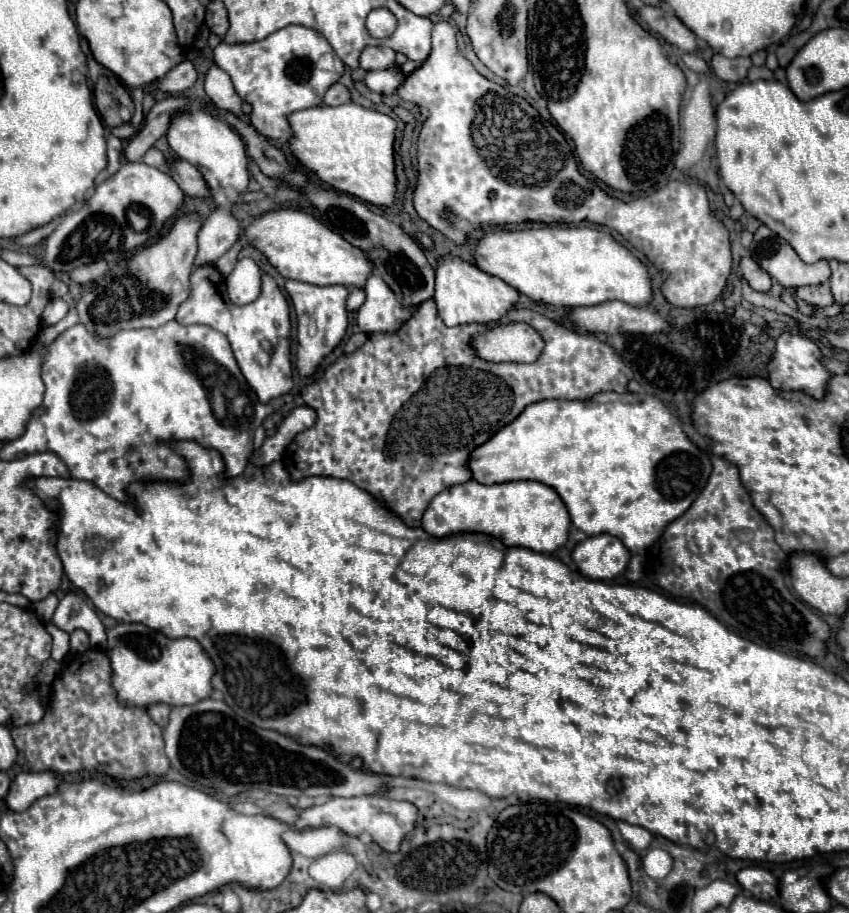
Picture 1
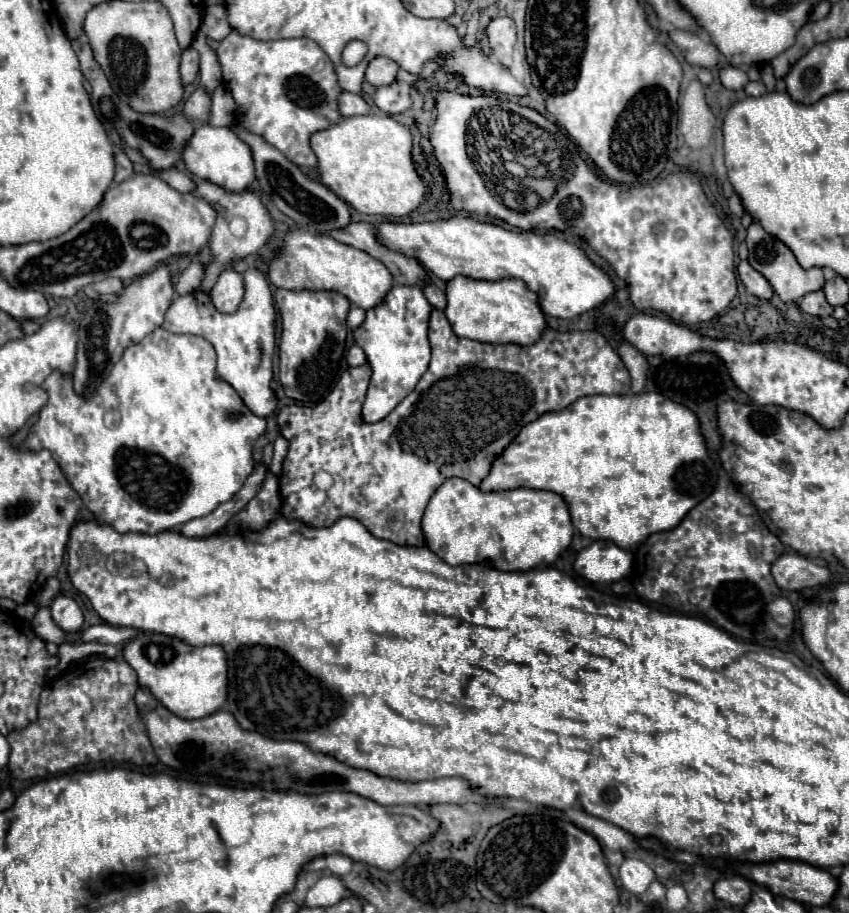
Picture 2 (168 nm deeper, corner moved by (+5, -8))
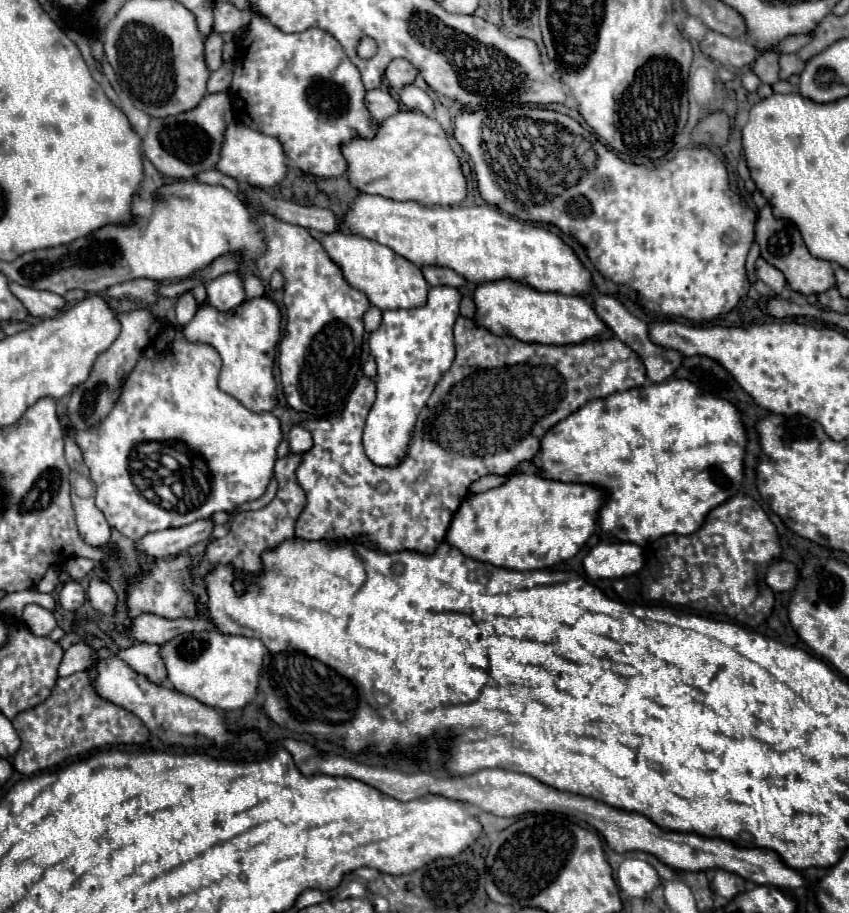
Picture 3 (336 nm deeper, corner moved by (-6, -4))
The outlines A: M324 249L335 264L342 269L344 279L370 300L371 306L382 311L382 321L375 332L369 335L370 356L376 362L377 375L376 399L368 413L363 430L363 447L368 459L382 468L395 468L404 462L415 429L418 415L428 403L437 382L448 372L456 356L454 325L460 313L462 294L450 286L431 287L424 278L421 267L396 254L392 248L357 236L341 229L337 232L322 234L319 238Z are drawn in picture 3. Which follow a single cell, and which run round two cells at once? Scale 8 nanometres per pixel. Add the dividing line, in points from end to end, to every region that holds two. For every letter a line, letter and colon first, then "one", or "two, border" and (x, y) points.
A: two, border (431, 287), (426, 301), (422, 305), (382, 311)

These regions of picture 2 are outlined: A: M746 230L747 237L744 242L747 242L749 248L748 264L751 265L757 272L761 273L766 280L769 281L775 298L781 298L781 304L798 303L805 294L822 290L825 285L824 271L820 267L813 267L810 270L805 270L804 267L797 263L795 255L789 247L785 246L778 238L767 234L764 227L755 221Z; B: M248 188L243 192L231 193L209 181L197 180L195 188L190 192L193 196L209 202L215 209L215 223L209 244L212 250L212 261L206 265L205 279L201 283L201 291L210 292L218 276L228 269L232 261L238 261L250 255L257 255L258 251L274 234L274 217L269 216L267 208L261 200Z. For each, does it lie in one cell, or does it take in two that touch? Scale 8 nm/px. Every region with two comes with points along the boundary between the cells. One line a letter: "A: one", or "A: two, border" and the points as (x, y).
A: one
B: one

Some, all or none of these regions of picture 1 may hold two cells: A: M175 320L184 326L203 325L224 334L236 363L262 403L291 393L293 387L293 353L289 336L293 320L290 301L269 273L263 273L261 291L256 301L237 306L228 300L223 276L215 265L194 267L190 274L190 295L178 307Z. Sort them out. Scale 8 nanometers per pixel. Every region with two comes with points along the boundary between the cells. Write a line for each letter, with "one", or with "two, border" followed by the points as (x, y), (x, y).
A: one

